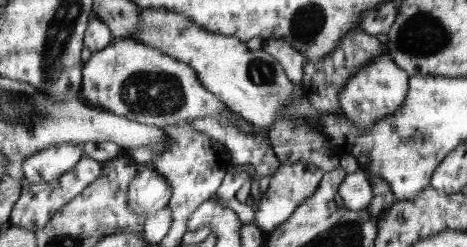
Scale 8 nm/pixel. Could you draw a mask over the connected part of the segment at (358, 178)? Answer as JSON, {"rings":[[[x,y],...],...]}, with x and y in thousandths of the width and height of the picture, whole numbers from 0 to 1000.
{"rings":[[[773,676],[734,721],[724,781],[734,806],[737,834],[762,858],[782,854],[799,802],[788,717]]]}

